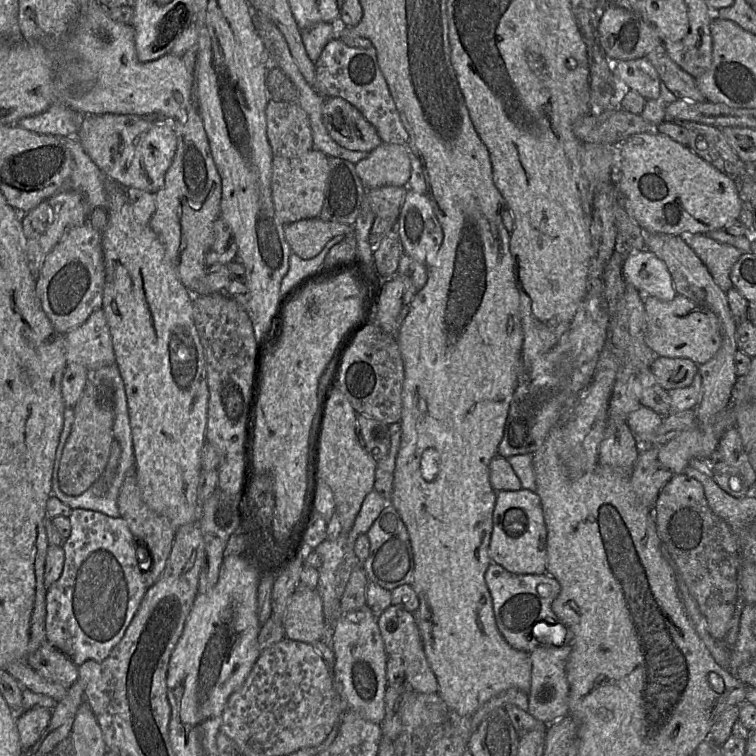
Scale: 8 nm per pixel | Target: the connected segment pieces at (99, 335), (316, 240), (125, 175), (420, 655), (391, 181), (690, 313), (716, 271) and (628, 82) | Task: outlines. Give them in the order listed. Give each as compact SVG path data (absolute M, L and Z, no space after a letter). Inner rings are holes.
M102 308L80 326L64 334L67 364L77 363L89 372L116 363L111 333Z
M319 217L284 224L284 235L292 252L304 260L316 257L335 236L354 232L354 226L323 221Z
M86 114L75 135L83 150L111 180L124 188L156 193L176 152L176 135L171 124L156 125L133 114Z
M391 605L378 618L378 627L388 656L399 656L405 666L405 683L417 692L438 693L438 682L426 659L420 633L413 613Z
M382 143L356 164L356 171L367 190L383 186L405 187L411 176L410 150L404 145Z
M677 294L672 300L663 301L655 296L643 297L646 314L646 343L656 357L683 358L697 365L706 363L717 352L721 344L720 324L715 314L707 307Z
M685 233L681 236L707 266L714 281L726 293L732 287L731 269L744 252L706 234Z
M646 56L628 60L612 61L613 75L621 87L638 92L646 100L660 95L660 77Z

